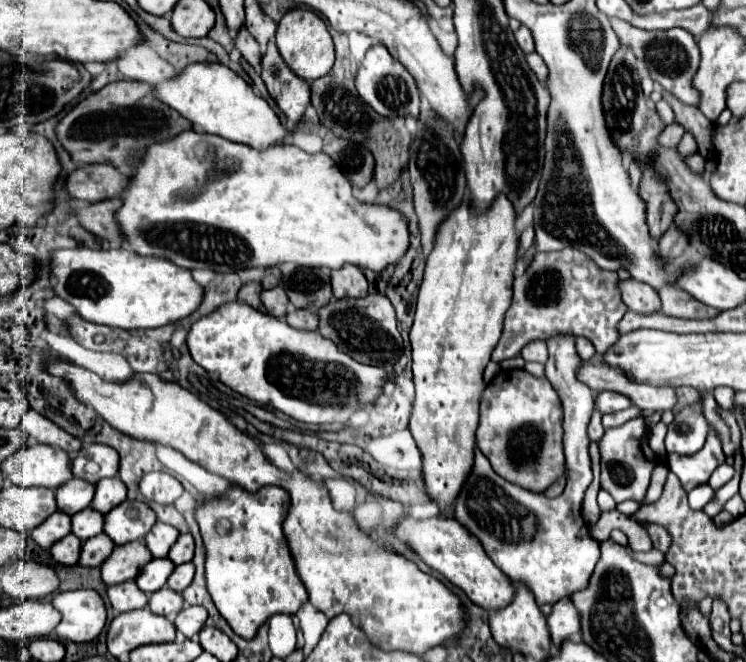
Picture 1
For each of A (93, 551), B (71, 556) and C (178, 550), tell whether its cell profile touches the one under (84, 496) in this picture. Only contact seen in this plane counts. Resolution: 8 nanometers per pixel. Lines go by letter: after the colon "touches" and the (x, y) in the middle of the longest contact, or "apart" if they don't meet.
A: apart
B: apart
C: apart

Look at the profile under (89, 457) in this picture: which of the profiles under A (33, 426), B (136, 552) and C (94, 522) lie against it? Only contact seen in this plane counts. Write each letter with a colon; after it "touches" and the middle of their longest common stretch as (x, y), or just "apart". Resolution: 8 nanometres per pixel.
A: touches (77, 451)
B: apart
C: apart

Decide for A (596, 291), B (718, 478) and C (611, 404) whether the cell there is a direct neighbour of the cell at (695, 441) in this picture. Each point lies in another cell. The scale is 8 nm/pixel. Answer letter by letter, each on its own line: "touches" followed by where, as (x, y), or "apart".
A: apart
B: apart
C: apart

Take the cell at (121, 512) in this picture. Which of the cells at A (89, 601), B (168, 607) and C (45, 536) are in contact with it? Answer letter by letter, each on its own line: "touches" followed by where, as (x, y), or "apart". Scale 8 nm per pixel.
A: apart
B: apart
C: apart

